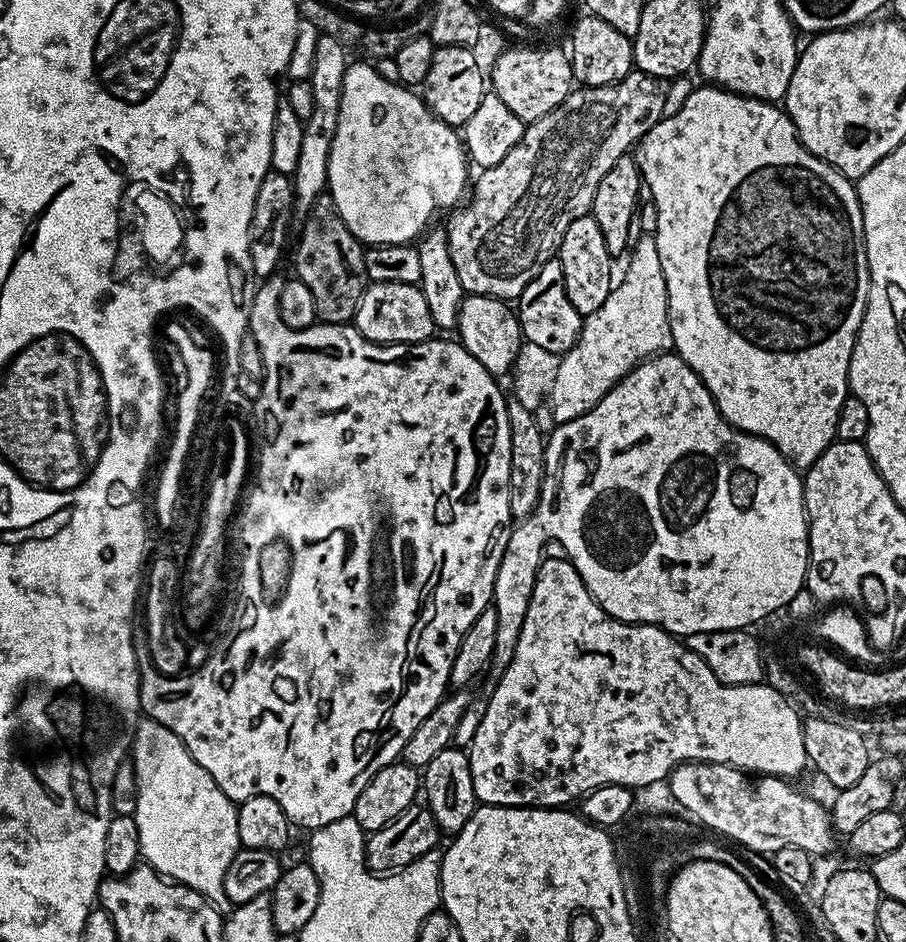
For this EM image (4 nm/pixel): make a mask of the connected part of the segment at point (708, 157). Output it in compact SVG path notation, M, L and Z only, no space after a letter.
M719 86L693 87L690 98L678 110L678 114L664 116L658 123L641 138L640 143L635 145L634 159L640 167L640 175L646 185L647 195L658 206L658 226L655 230L656 245L658 246L658 258L662 258L662 274L666 274L666 290L668 291L668 317L670 318L670 330L675 355L682 357L692 369L700 375L702 381L710 390L722 418L730 422L739 432L748 432L751 436L761 436L768 440L781 452L798 470L807 470L812 463L819 458L828 447L836 440L836 427L838 426L838 410L842 410L842 402L850 394L848 386L848 371L850 370L850 358L856 345L856 336L860 333L864 311L868 305L868 259L866 258L866 246L864 245L864 223L862 222L862 210L860 198L856 194L856 184L848 180L841 172L834 170L826 162L822 162L802 142L796 133L794 122L784 111L783 107L767 100L752 100L748 96L740 96L737 92L728 92Z

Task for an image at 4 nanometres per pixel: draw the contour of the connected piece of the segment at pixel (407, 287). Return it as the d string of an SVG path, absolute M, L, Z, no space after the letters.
M377 280L365 288L354 317L354 327L375 344L420 344L423 340L433 339L437 331L420 285L389 280Z

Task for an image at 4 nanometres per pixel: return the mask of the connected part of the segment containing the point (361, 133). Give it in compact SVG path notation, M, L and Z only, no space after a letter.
M349 63L346 78L342 82L342 106L338 114L338 130L334 134L334 142L330 150L327 191L334 198L336 212L342 218L342 222L346 222L350 234L354 234L354 238L365 246L373 244L412 244L417 238L423 237L426 229L433 223L432 215L439 208L455 209L465 199L466 189L470 184L470 176L468 180L470 164L466 159L461 133L453 125L437 120L435 114L430 111L423 99L417 93L415 96L412 92L415 91L411 87L394 80L382 78L382 74L378 74L371 63Z

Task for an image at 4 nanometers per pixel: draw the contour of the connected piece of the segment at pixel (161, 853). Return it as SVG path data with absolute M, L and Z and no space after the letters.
M144 718L137 723L130 741L130 759L136 768L138 782L138 802L134 815L143 863L169 880L198 890L198 894L205 896L210 903L219 905L224 900L222 878L226 878L226 866L230 866L234 854L242 847L238 838L237 805L222 794L214 778L210 778L210 774L206 774L206 770L194 762L182 738L178 738L174 730L166 730L162 722Z

